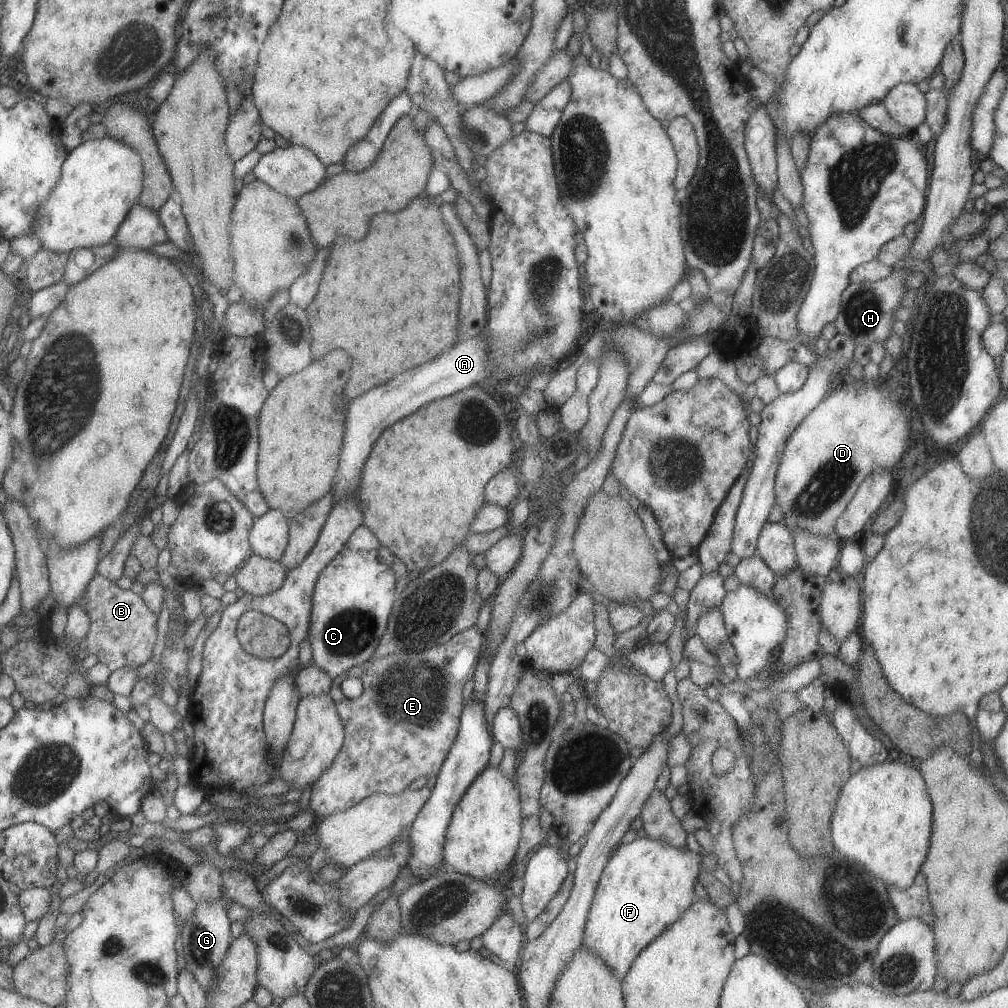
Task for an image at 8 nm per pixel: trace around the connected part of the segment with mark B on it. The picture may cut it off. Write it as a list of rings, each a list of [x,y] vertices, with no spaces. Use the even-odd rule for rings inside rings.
[[[96,572],[88,582],[84,599],[90,622],[84,636],[85,646],[88,653],[95,654],[99,663],[113,672],[121,667],[135,669],[151,658],[151,648],[156,639],[157,615],[147,608],[140,595],[130,589],[119,588],[115,581],[107,580]]]

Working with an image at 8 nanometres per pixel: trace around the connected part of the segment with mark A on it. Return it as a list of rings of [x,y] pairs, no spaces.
[[[480,334],[477,337],[456,342],[435,360],[425,362],[413,370],[407,370],[401,376],[395,376],[391,382],[371,388],[369,392],[347,402],[343,446],[338,458],[335,484],[333,484],[333,502],[343,497],[357,495],[361,466],[373,442],[387,426],[415,412],[419,406],[427,404],[430,400],[449,396],[466,386],[475,385],[482,379],[490,377],[488,368],[492,365],[488,364],[487,345],[488,343],[480,338]]]

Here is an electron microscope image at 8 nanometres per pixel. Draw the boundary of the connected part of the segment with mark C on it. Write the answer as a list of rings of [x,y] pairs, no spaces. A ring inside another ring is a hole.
[[[361,524],[349,535],[341,550],[321,569],[317,575],[311,597],[312,605],[309,626],[306,632],[312,664],[326,672],[331,680],[342,672],[369,660],[380,636],[384,633],[387,618],[395,598],[395,574],[390,566],[379,562],[378,545],[374,534]]]

